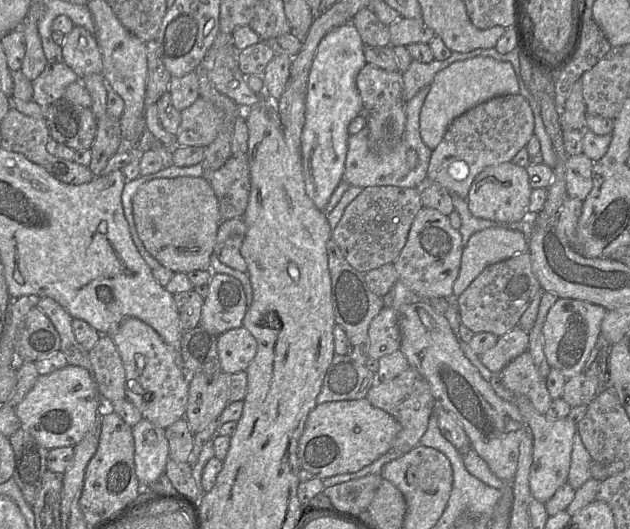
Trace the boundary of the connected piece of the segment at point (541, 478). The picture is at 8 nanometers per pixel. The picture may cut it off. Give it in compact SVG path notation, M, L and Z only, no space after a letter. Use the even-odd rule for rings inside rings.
M491 372L490 384L494 391L505 400L513 403L523 414L528 430L533 437L533 462L530 469L530 489L533 496L545 504L564 483L568 482L571 454L573 449L573 437L577 431L577 424L568 419L548 418L545 414L539 413L530 400L520 394L507 389L501 382L499 372Z

